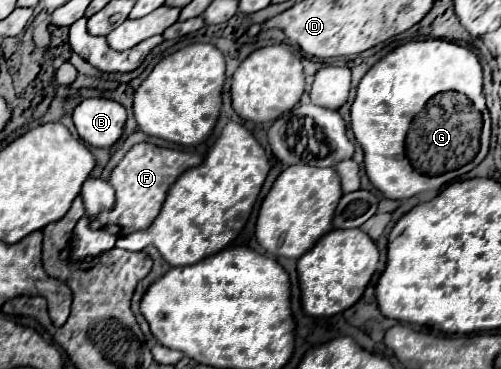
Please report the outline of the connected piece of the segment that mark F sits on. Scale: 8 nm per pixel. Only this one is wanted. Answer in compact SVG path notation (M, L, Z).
M149 142L135 144L109 176L109 184L115 188L117 200L111 212L103 212L97 216L97 220L103 224L103 230L119 236L123 232L135 232L147 228L153 222L153 218L159 214L167 190L177 180L177 176L181 176L185 170L193 166L199 166L201 162L203 158L197 152L185 152L183 156L181 150L161 148Z

